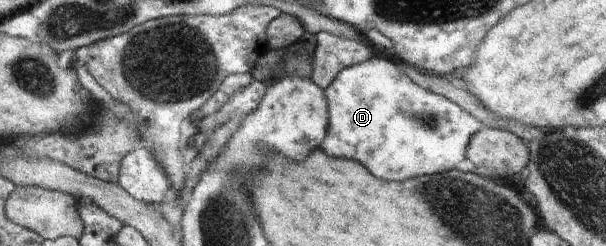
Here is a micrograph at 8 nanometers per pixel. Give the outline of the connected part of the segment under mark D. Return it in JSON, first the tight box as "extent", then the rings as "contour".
{"extent":[322,55,486,180],"contour":[[[372,55],[368,60],[340,71],[336,75],[336,78],[324,89],[324,92],[328,103],[329,125],[324,144],[322,144],[322,150],[324,150],[326,154],[334,156],[334,158],[352,159],[357,163],[363,164],[376,178],[382,178],[382,180],[406,180],[406,178],[414,178],[422,176],[422,174],[432,175],[434,173],[454,170],[454,168],[464,160],[470,138],[474,136],[475,132],[478,132],[486,126],[483,122],[480,122],[480,120],[475,119],[472,113],[454,104],[454,102],[443,97],[441,94],[428,91],[418,86],[404,74],[404,71],[398,66],[396,60],[391,61],[386,58],[380,58],[380,56]]]}

